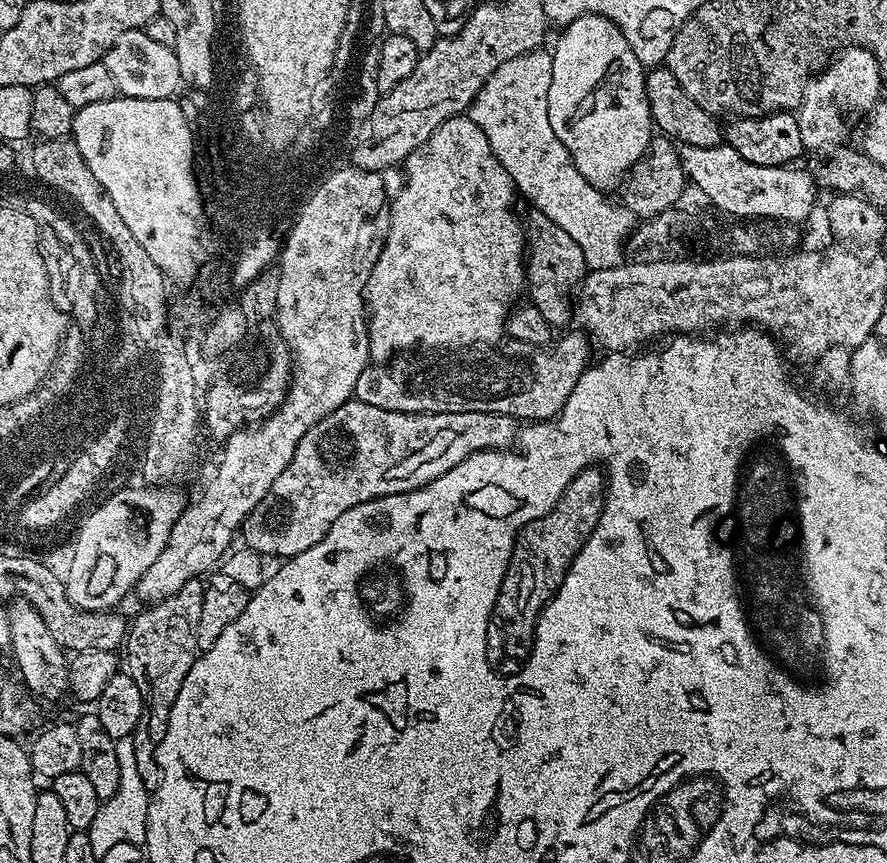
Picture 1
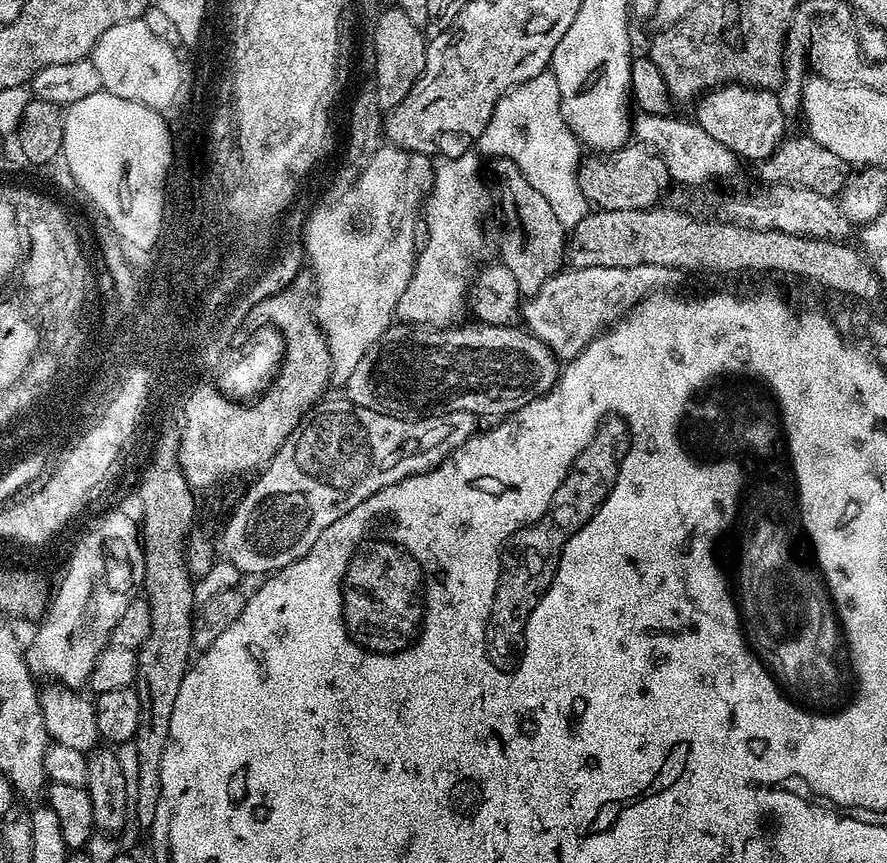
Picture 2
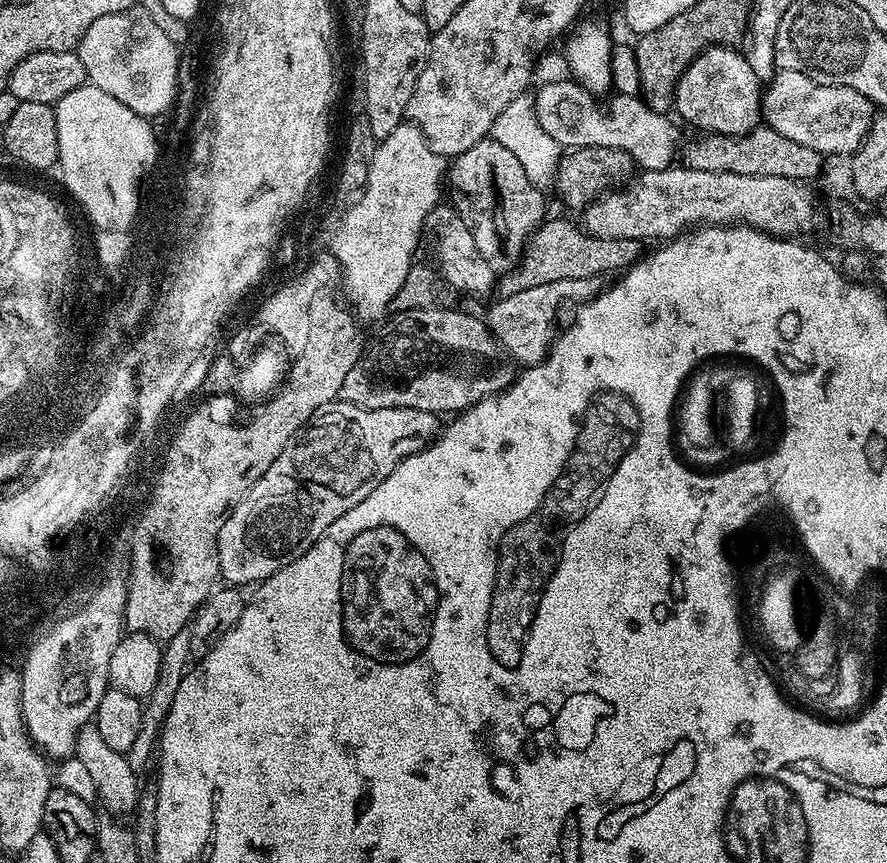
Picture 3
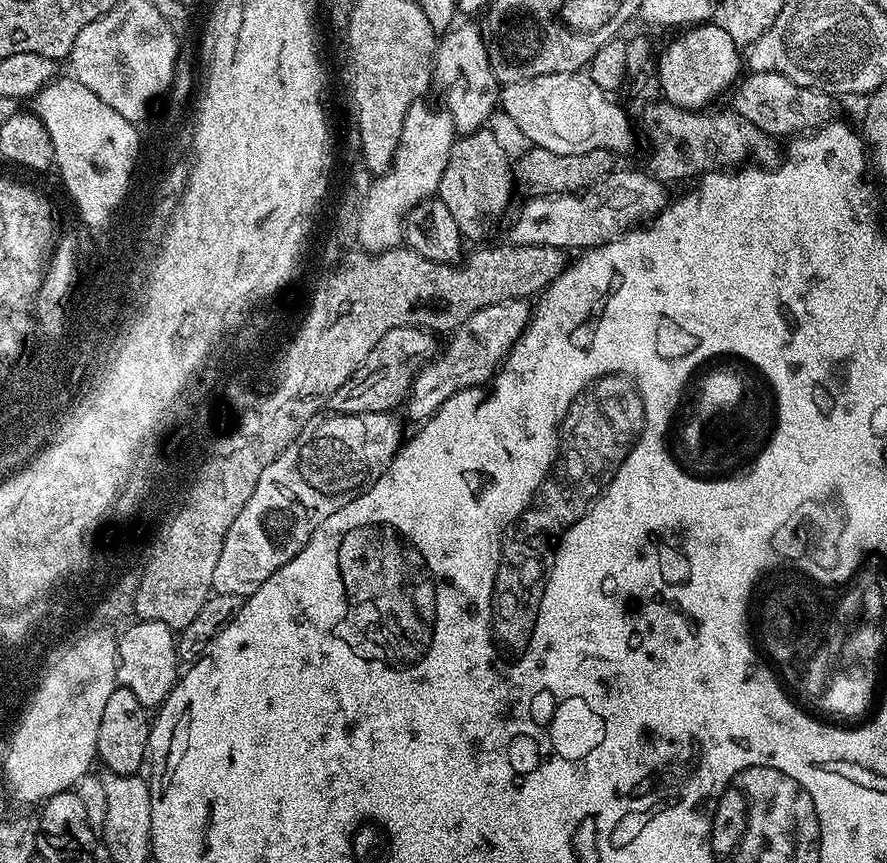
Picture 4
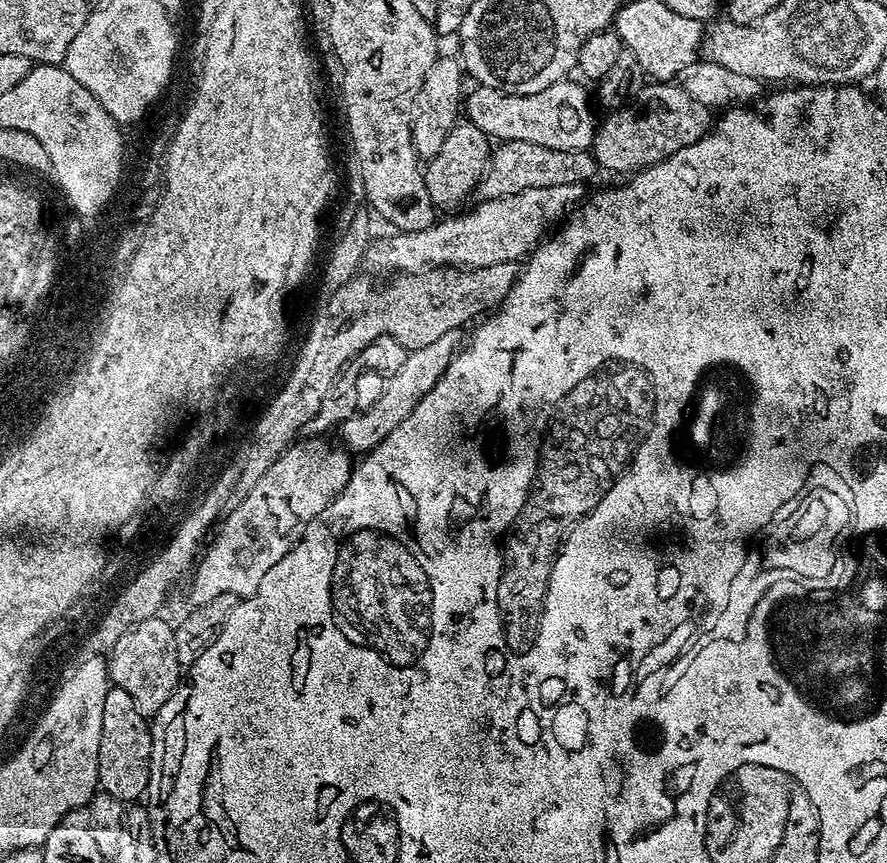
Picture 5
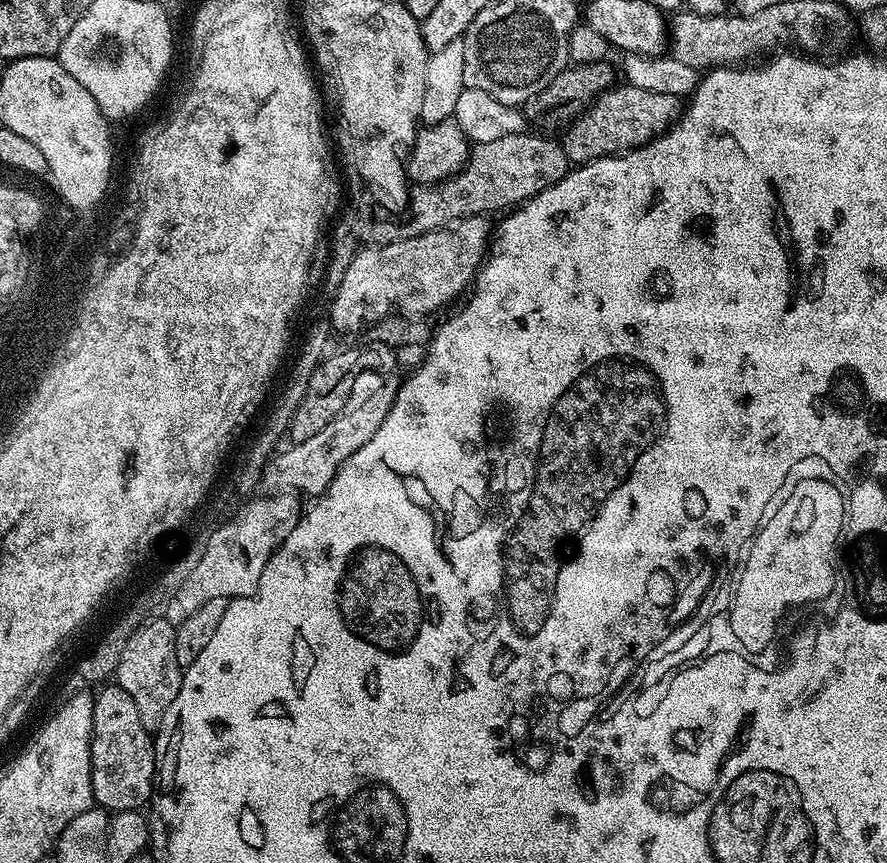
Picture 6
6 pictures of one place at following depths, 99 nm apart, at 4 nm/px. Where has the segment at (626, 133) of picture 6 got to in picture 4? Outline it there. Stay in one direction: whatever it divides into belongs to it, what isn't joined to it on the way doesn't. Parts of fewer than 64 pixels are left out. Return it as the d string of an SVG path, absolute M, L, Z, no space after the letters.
M660 98L647 105L643 109L644 117L638 120L638 124L644 127L644 136L648 139L648 165L646 171L649 176L653 176L661 182L668 180L688 180L699 178L705 172L722 172L735 169L743 165L753 156L757 165L765 168L777 167L782 156L782 148L779 148L777 137L770 136L754 125L735 114L731 110L725 112L712 112L713 110L697 110L695 108L683 108L674 106L667 100Z

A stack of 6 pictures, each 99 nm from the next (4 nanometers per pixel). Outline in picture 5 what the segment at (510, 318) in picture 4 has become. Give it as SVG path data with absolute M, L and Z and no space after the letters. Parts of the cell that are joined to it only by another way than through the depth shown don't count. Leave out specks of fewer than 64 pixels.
M459 331L442 334L442 338L430 342L430 346L411 349L405 355L401 368L392 373L390 379L385 383L389 384L385 386L384 393L365 412L357 411L355 414L347 416L343 424L339 425L338 433L340 432L341 438L344 439L343 447L353 453L367 454L377 448L391 432L398 430L398 426L402 426L402 422L406 422L406 418L410 418L410 414L418 406L418 402L422 402L422 398L426 398L426 394L430 394L432 387L450 366L453 356L460 351L462 347L462 336L460 340L460 335Z

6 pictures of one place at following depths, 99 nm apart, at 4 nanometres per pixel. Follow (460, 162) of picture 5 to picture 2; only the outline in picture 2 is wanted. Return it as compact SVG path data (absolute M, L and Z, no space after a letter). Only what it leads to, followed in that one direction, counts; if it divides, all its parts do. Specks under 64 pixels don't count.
M503 158L495 162L497 163L496 176L500 179L500 220L504 223L504 233L500 236L498 260L506 266L506 270L510 270L510 274L514 274L514 282L518 282L521 297L527 298L538 294L538 290L542 290L544 283L565 267L566 230L562 222L558 222L554 209L546 202L546 198L542 198L542 194L538 194L538 190L534 190L534 186L526 182L526 178L518 170L518 166L514 166L514 162Z

